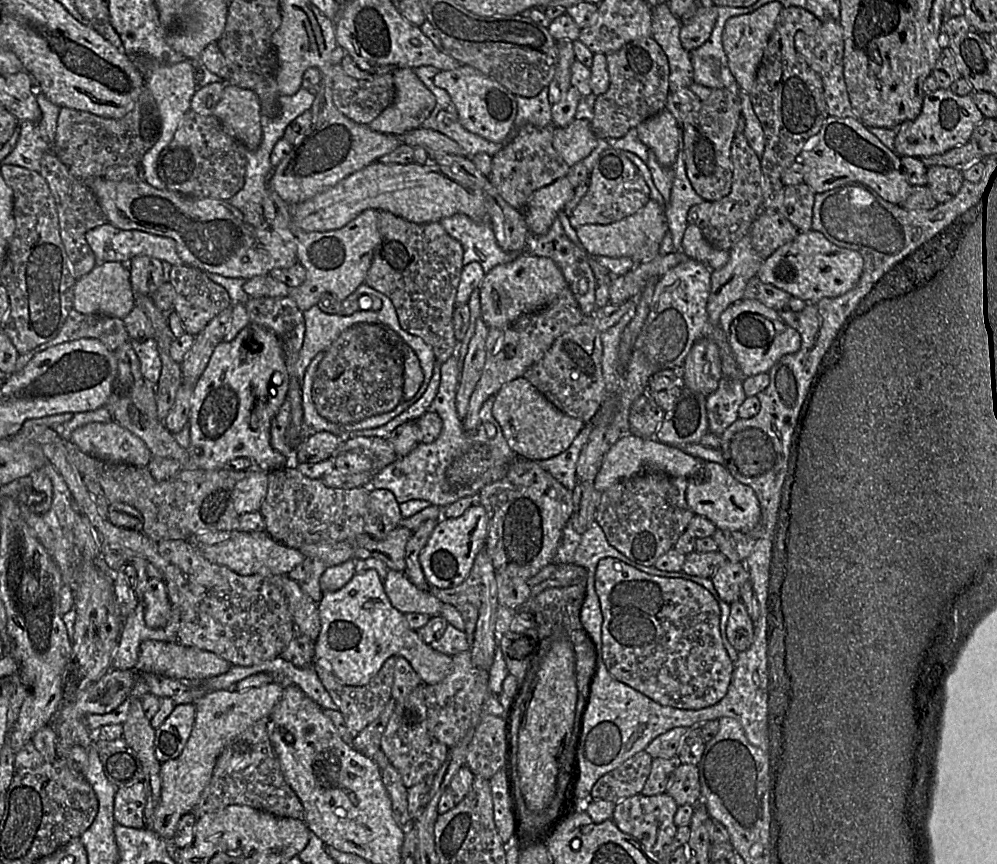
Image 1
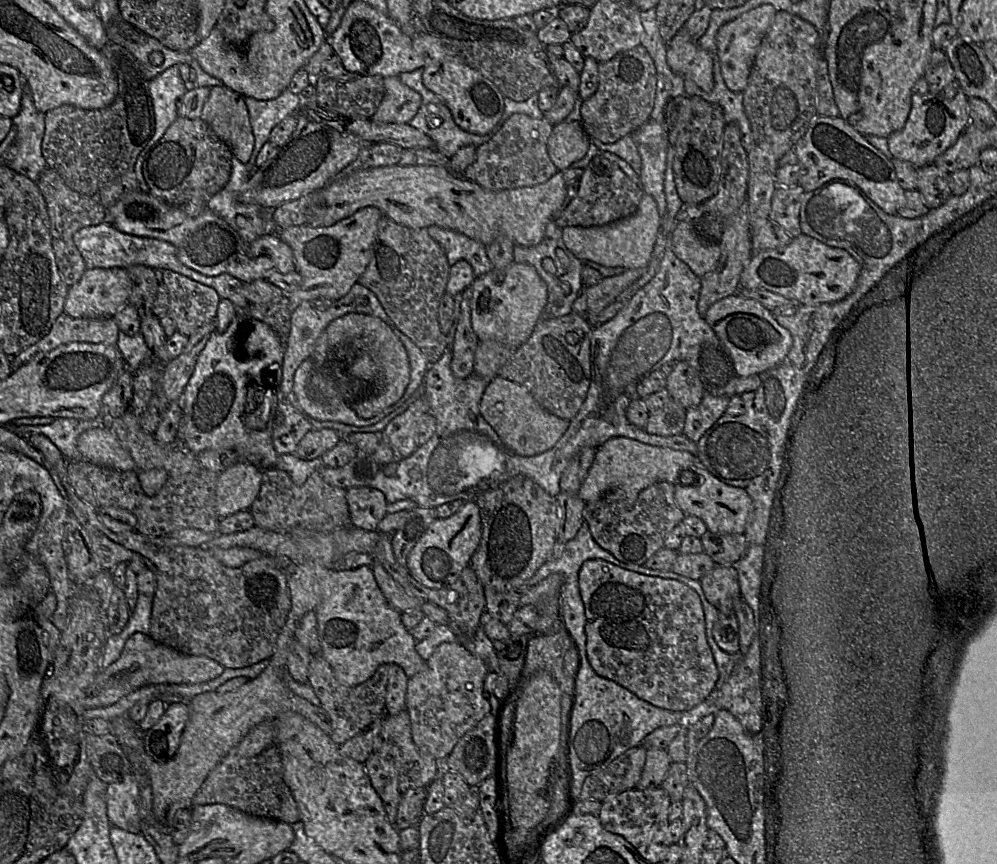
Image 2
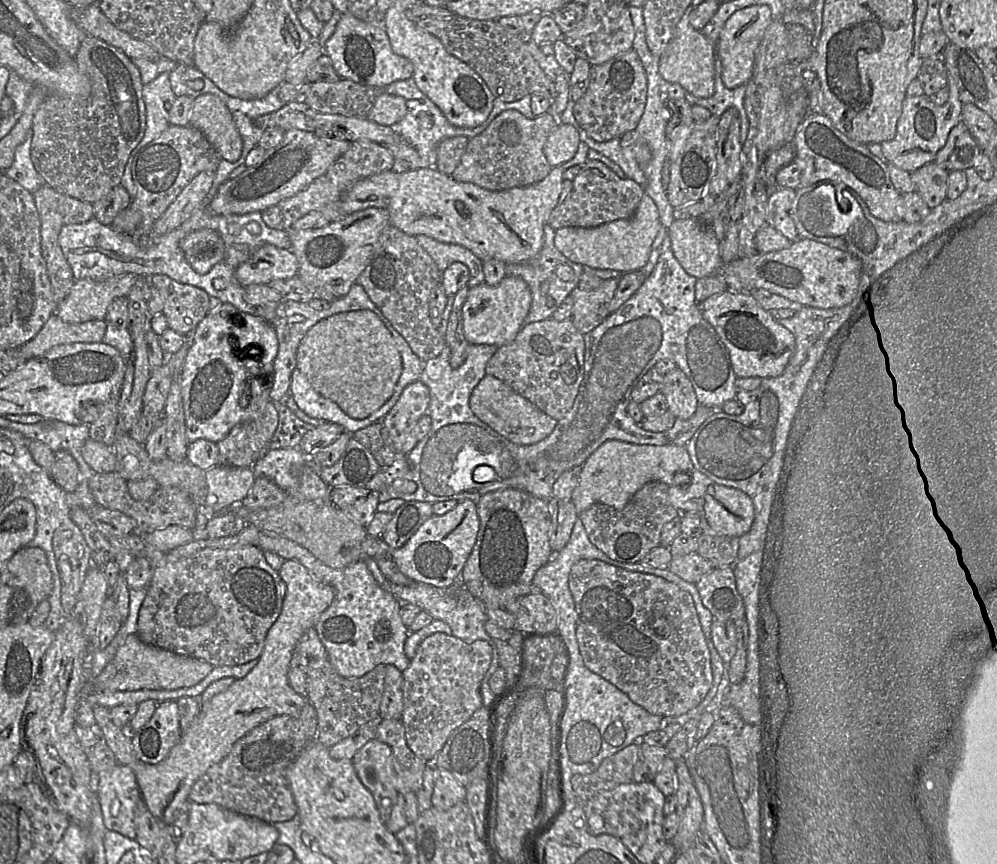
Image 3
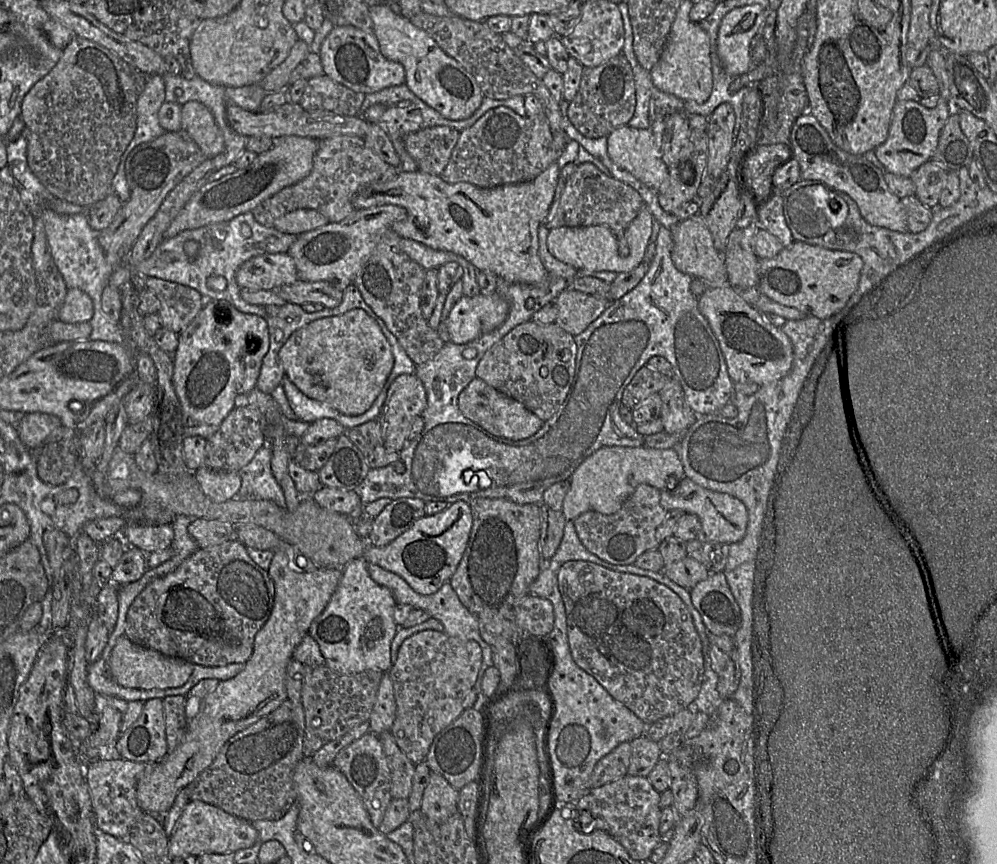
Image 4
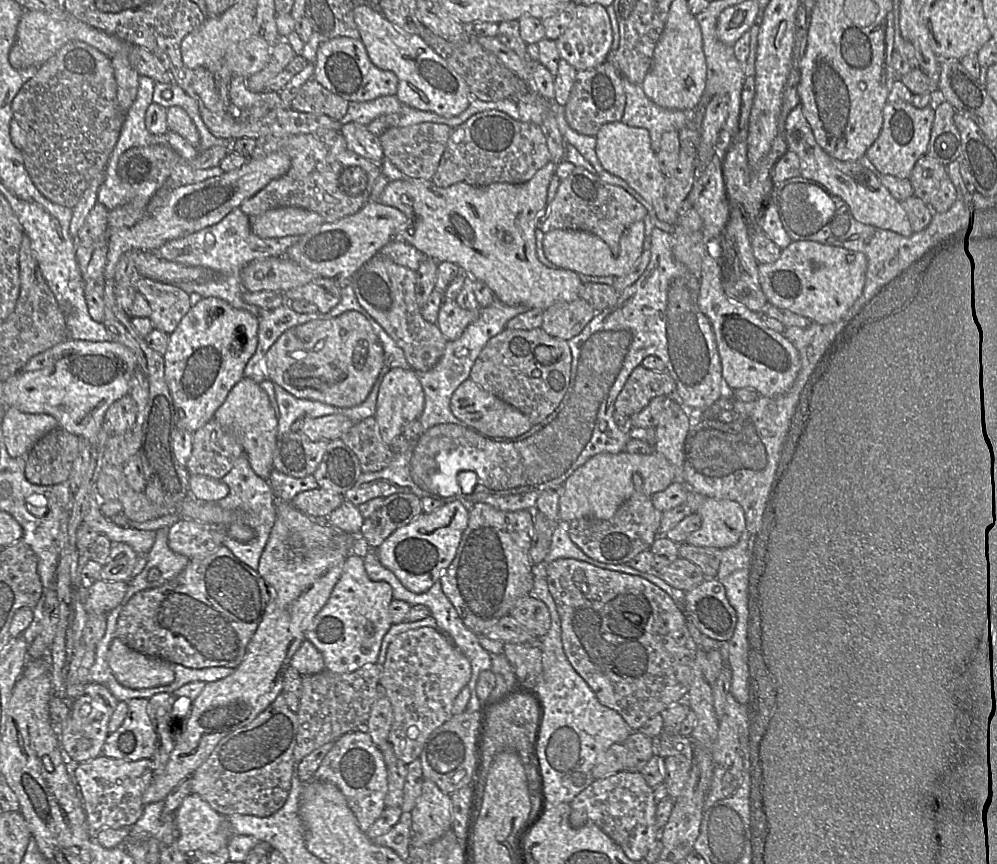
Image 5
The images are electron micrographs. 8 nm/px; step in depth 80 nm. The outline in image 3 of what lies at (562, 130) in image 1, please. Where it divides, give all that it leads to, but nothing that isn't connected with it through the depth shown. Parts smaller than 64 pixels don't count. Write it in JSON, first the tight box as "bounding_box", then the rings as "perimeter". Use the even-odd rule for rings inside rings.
{"bounding_box":[544,123,581,167],"perimeter":[[[558,123],[544,145],[544,155],[553,167],[571,160],[581,143],[580,129],[571,124]]]}

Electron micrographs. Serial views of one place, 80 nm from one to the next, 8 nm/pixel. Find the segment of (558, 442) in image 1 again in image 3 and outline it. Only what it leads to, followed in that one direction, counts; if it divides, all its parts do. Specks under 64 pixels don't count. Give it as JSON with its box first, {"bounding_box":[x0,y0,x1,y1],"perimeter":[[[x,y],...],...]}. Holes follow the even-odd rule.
{"bounding_box":[469,375,558,446],"perimeter":[[[486,375],[471,393],[469,406],[481,422],[499,436],[520,446],[532,445],[544,440],[553,432],[558,422],[519,395],[510,386],[489,375]]]}

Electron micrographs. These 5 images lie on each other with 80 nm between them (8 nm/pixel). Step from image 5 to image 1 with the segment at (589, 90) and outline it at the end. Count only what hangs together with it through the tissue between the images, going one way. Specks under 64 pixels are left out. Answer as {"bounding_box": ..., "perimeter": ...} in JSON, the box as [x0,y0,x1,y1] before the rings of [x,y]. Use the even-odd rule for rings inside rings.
{"bounding_box":[590,37,669,139],"perimeter":[[[644,37],[622,46],[607,55],[607,68],[610,77],[608,90],[595,97],[590,125],[593,133],[600,139],[622,138],[632,128],[665,109],[669,90],[669,63],[659,44],[651,37]]]}

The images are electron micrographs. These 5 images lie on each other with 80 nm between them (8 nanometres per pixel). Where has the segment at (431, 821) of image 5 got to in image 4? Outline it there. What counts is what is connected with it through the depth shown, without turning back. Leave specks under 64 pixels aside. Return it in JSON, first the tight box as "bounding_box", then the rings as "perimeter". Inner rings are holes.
{"bounding_box":[420,772,459,821],"perimeter":[[[431,772],[423,792],[420,812],[435,821],[446,821],[458,813],[459,791],[441,775]]]}

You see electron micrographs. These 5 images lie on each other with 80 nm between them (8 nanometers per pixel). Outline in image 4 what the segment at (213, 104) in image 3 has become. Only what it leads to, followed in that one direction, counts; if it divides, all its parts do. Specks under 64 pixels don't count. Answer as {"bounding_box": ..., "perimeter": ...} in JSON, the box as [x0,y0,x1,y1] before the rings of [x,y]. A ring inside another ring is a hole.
{"bounding_box":[181,101,225,158],"perimeter":[[[190,101],[182,105],[181,130],[208,158],[225,150],[223,133],[211,110],[201,102]]]}

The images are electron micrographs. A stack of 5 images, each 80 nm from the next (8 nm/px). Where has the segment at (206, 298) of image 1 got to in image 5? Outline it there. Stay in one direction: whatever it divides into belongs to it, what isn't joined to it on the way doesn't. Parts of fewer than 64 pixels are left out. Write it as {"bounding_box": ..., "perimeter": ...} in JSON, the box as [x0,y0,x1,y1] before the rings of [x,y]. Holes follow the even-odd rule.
{"bounding_box":[135,277,193,334],"perimeter":[[[136,277],[135,288],[151,307],[154,329],[171,334],[193,305],[191,294],[178,285]]]}

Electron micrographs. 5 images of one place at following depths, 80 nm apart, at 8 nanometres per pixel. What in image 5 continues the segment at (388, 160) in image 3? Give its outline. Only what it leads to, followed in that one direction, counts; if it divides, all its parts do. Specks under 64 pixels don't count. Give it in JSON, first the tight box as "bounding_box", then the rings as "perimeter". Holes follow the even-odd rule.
{"bounding_box":[239,130,381,223],"perimeter":[[[334,130],[262,136],[256,139],[255,147],[248,158],[262,158],[273,152],[287,154],[291,160],[290,168],[286,174],[272,180],[241,204],[239,209],[248,216],[257,216],[271,209],[293,206],[318,213],[326,223],[336,222],[356,213],[370,199],[373,184],[381,173],[379,165],[348,149],[343,135]]]}

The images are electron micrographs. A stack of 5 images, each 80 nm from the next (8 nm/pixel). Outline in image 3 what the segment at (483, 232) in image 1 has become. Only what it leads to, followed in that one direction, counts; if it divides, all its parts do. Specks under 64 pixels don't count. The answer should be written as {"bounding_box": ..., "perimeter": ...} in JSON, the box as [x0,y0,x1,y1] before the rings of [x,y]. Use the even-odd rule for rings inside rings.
{"bounding_box":[416,235,484,288],"perimeter":[[[418,235],[416,239],[418,244],[434,260],[441,272],[454,262],[461,262],[469,269],[468,288],[484,282],[483,261],[469,249],[458,244],[439,242],[425,235]]]}

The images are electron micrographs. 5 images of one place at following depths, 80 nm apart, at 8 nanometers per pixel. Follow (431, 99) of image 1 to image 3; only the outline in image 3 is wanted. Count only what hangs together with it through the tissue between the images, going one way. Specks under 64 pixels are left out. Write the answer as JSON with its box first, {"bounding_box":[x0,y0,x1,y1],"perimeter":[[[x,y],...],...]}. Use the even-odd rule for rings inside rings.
{"bounding_box":[367,89,408,126],"perimeter":[[[379,89],[367,119],[384,126],[392,126],[403,119],[408,111],[407,100],[402,96],[391,95]]]}

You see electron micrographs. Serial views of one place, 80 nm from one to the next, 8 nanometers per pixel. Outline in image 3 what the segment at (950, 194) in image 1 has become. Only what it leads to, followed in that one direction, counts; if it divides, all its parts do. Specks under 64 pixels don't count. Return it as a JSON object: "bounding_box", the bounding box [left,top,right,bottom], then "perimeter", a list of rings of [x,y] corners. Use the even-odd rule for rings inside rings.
{"bounding_box":[911,162,949,209],"perimeter":[[[932,162],[911,173],[917,193],[933,209],[946,200],[949,172]]]}

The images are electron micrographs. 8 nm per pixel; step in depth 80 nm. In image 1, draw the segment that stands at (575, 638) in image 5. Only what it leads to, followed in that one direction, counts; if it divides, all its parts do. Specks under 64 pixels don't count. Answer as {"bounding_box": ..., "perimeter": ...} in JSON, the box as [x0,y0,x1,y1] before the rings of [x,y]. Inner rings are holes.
{"bounding_box":[594,558,735,709],"perimeter":[[[614,558],[599,561],[595,570],[594,587],[603,616],[601,633],[601,659],[609,673],[619,682],[639,691],[653,701],[681,709],[701,709],[719,702],[727,693],[735,662],[730,658],[722,638],[720,602],[711,592],[692,581],[650,575]]]}

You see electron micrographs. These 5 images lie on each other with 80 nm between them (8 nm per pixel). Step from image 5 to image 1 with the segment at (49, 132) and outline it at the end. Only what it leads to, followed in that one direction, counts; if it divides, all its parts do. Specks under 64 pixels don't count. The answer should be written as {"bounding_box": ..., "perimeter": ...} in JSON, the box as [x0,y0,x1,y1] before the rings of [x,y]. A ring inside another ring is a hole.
{"bounding_box":[51,85,161,183],"perimeter":[[[146,85],[133,109],[119,119],[101,117],[72,108],[61,108],[51,150],[76,178],[88,183],[104,175],[108,168],[138,164],[161,135],[161,117]]]}

